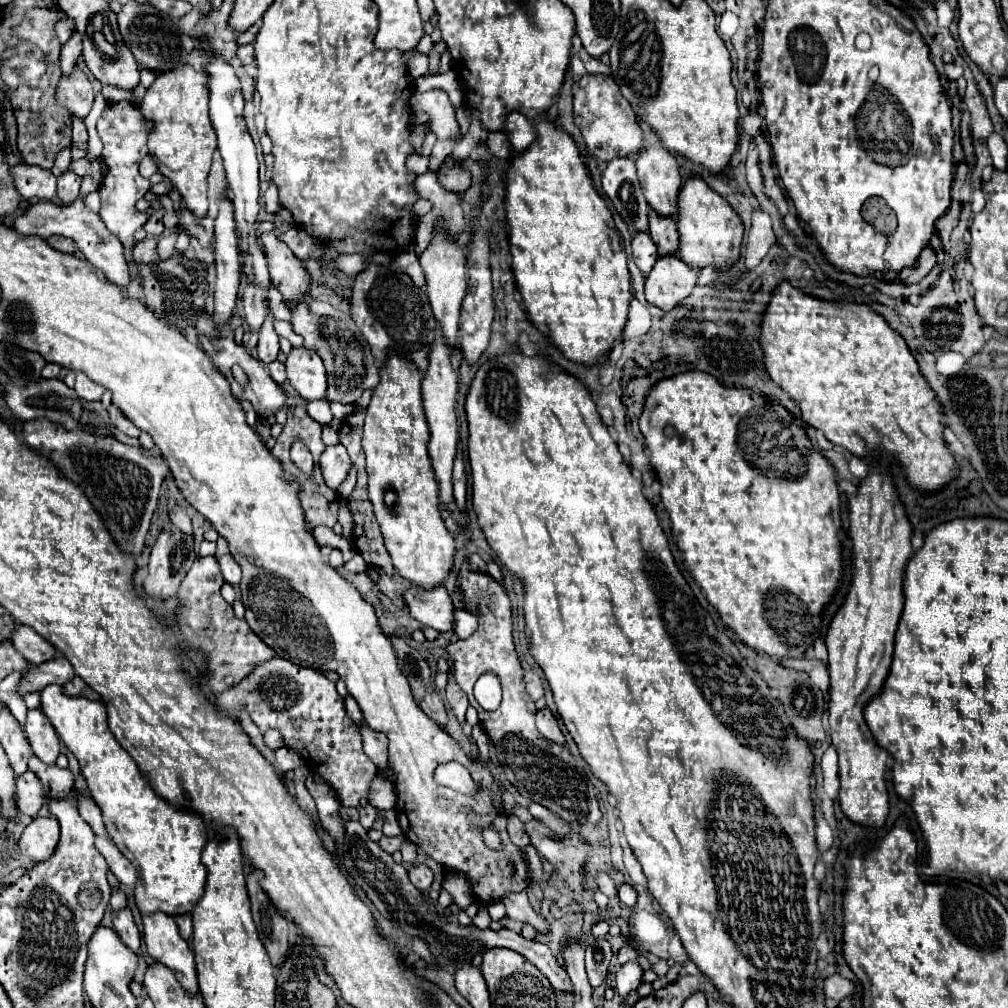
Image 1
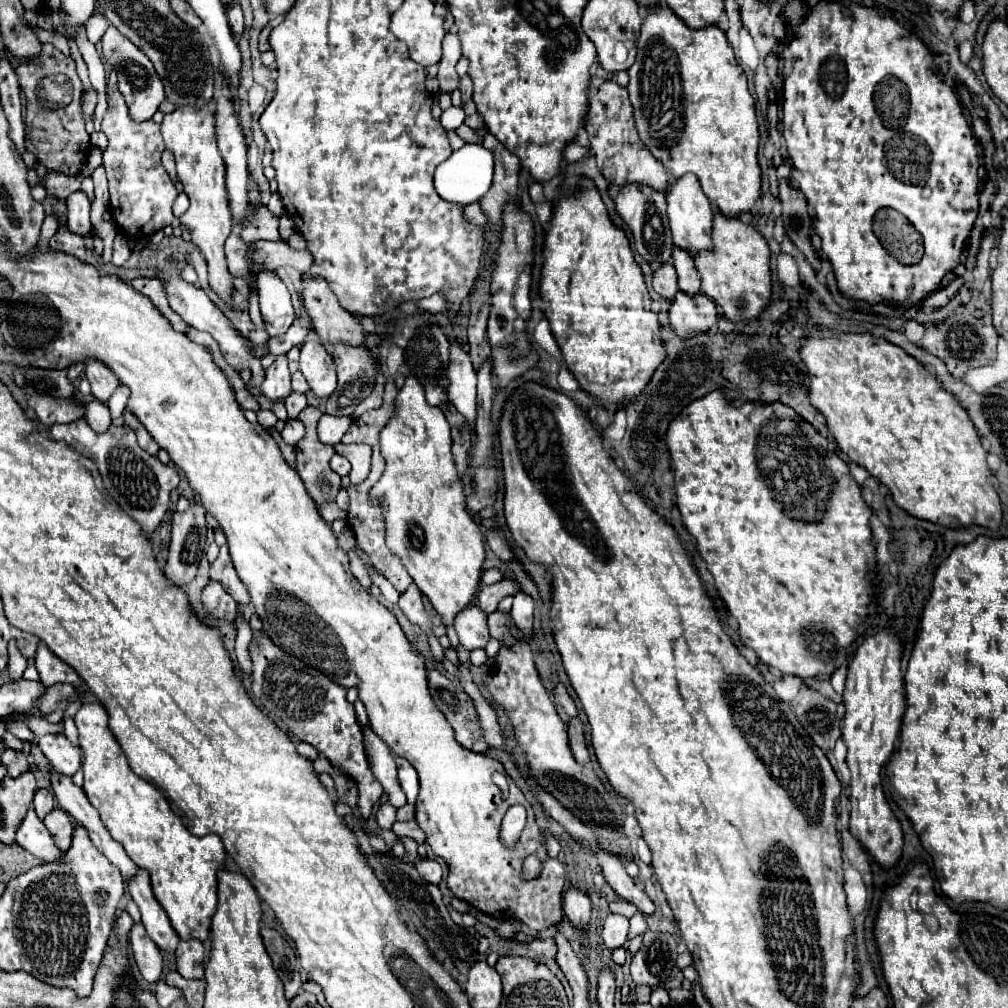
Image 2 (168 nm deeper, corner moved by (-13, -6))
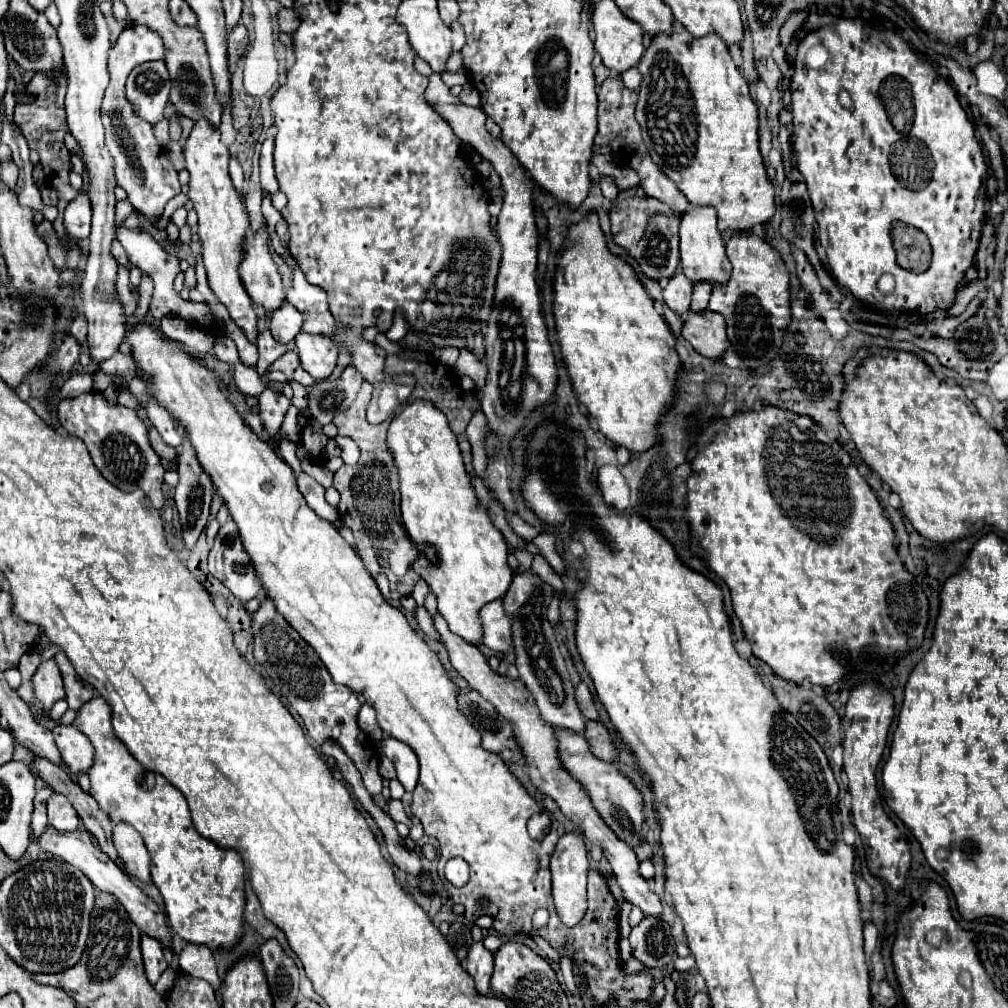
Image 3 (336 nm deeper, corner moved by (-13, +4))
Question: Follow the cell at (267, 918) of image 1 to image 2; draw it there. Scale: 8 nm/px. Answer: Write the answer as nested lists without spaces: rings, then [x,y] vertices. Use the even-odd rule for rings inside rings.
[[[262,927],[260,931],[264,947],[272,959],[272,965],[284,985],[284,995],[290,1001],[298,991],[300,991],[300,973],[298,973],[298,959],[292,949],[292,945],[276,931],[270,927]]]

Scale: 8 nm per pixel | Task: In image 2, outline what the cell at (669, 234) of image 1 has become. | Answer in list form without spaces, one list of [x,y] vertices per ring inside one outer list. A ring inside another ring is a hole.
[[[674,249],[674,267],[678,273],[678,287],[686,295],[698,295],[700,293],[700,281],[698,271],[694,267],[694,259],[690,259],[682,249]]]

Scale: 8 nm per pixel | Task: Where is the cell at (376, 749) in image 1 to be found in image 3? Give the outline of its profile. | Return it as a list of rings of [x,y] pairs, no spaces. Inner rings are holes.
[[[386,737],[382,741],[384,755],[394,763],[398,781],[404,785],[406,791],[414,791],[418,783],[418,757],[416,753],[402,741],[396,741],[394,737]]]

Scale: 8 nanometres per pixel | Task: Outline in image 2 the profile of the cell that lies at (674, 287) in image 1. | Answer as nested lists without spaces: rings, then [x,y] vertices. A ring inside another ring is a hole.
[[[678,291],[676,299],[670,303],[670,325],[680,339],[690,339],[698,333],[712,331],[718,321],[716,305],[704,295],[690,297]]]

